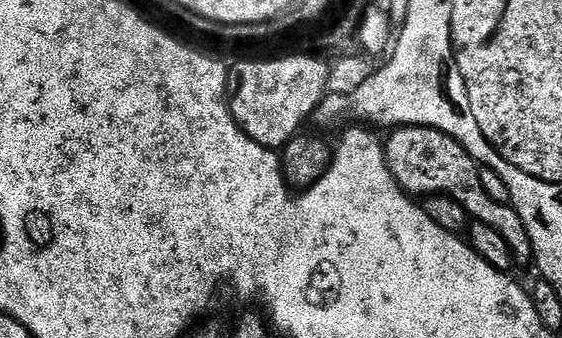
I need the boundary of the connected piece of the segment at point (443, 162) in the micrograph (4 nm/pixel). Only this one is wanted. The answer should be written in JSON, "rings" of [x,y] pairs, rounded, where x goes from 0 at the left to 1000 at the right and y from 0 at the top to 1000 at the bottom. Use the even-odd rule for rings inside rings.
{"rings":[[[717,370],[698,385],[692,408],[685,405],[687,488],[706,547],[722,574],[737,586],[763,583],[769,571],[786,571],[806,595],[827,607],[827,618],[843,645],[843,657],[872,666],[902,719],[913,746],[915,775],[922,787],[948,772],[945,707],[938,695],[938,672],[931,672],[931,648],[923,648],[911,604],[891,604],[874,589],[854,538],[854,497],[808,405],[797,405],[788,388],[769,382],[758,370]]]}

